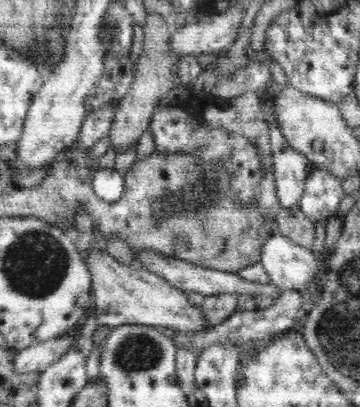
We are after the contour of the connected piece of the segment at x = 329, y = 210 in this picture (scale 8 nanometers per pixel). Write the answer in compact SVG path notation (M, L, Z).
M314 165L304 182L298 207L314 224L325 224L335 217L344 196L342 180L331 175L327 169Z

